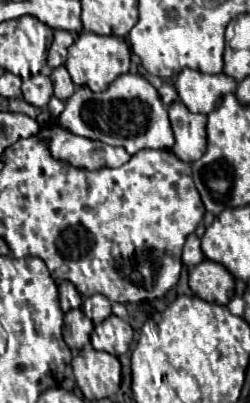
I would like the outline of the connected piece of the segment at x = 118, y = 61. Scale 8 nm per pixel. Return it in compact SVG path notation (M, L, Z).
M81 32L73 46L69 48L69 56L65 62L65 68L69 70L71 78L79 86L87 86L93 92L103 92L113 80L129 72L129 58L131 48L125 38L119 36L99 36L95 32Z

